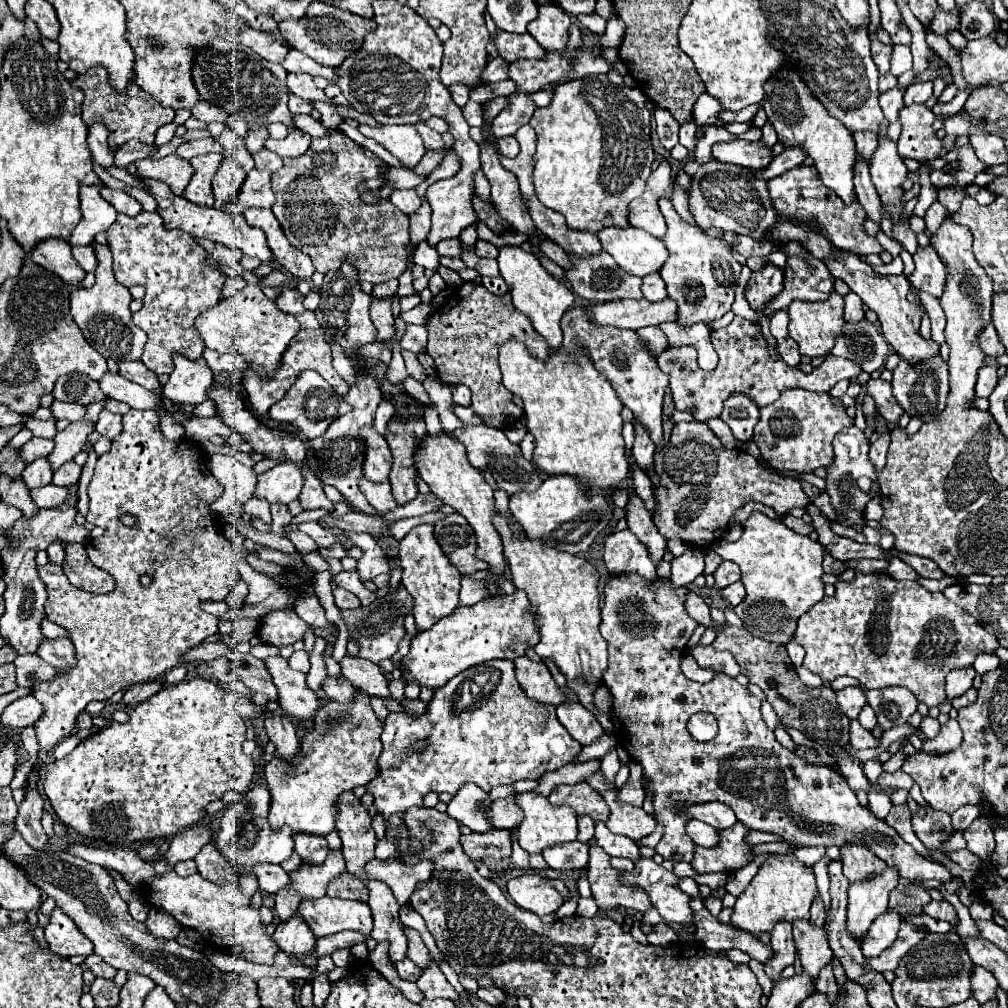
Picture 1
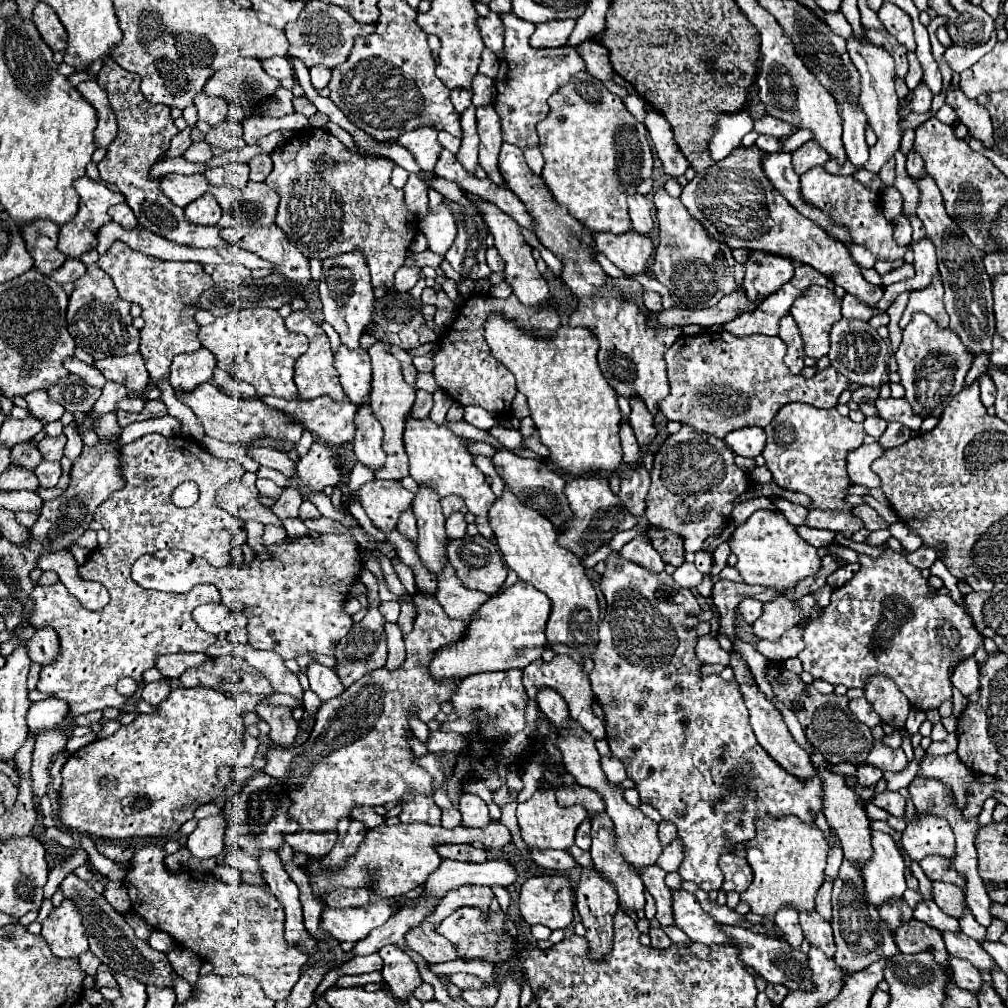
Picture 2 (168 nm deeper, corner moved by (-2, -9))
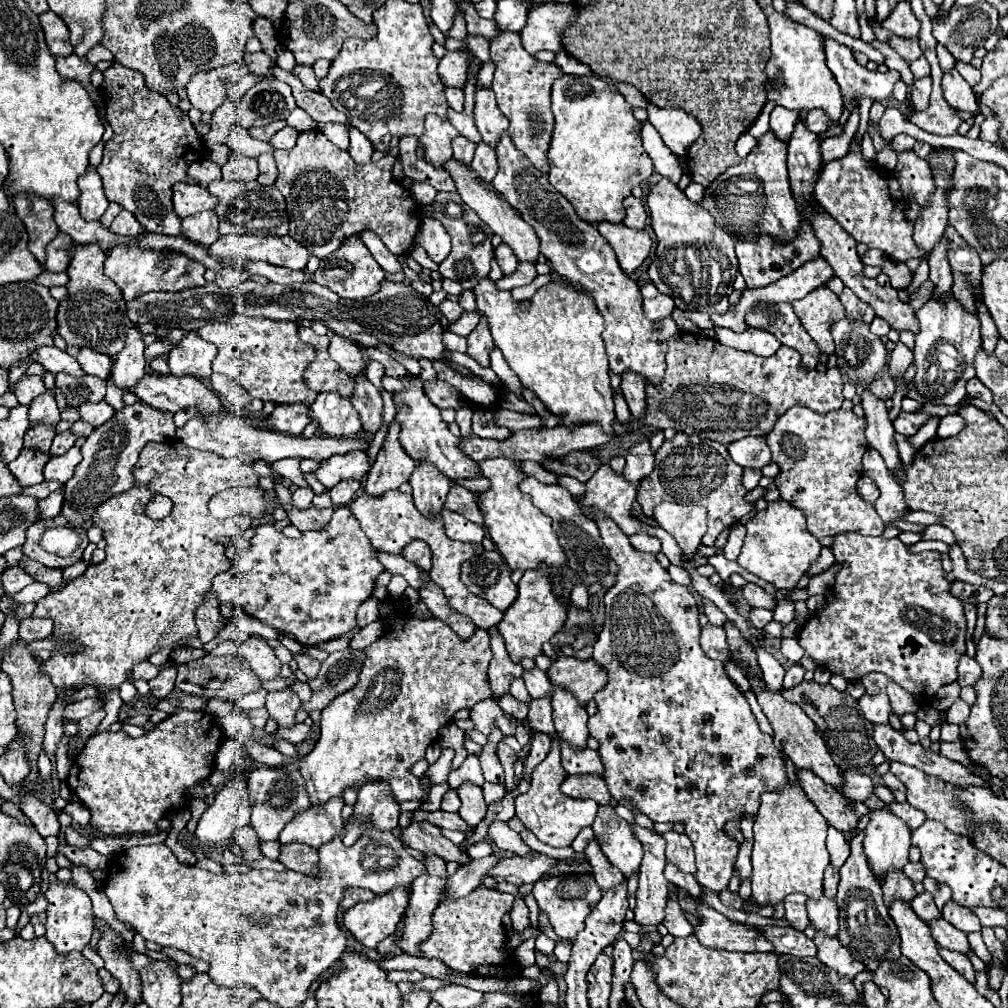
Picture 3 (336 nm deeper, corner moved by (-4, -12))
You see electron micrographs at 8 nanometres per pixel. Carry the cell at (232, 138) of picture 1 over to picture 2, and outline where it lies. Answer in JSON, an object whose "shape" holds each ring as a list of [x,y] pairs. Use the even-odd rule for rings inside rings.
{"shape":[[[221,121],[221,125],[215,125],[207,131],[205,141],[213,147],[243,147],[245,139],[243,139],[243,123],[235,123],[235,121]]]}

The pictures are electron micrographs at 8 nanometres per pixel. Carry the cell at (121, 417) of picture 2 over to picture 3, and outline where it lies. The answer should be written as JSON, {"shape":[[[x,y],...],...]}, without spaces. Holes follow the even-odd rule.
{"shape":[[[143,402],[125,406],[121,412],[115,412],[115,416],[103,424],[103,428],[95,428],[81,446],[83,458],[75,468],[75,474],[65,484],[61,516],[67,518],[67,524],[73,528],[89,530],[93,526],[93,514],[105,500],[135,486],[133,466],[139,458],[141,448],[147,442],[163,442],[175,438],[175,430],[177,428],[173,424],[173,414],[159,412],[157,408],[151,408]]]}

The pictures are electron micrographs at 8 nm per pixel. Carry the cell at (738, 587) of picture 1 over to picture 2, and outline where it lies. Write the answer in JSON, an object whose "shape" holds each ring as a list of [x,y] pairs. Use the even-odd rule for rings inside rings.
{"shape":[[[745,599],[745,601],[741,601],[741,605],[739,605],[739,613],[743,615],[743,619],[745,619],[747,623],[753,623],[753,621],[757,621],[757,617],[761,617],[761,613],[763,613],[763,603],[757,601],[757,599]]]}

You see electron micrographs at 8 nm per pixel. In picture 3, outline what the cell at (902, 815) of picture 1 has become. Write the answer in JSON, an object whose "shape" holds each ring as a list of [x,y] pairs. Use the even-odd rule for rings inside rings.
{"shape":[[[971,932],[967,938],[969,938],[969,944],[971,944],[973,952],[975,952],[983,962],[989,962],[989,960],[991,960],[991,954],[989,954],[983,938],[981,938],[981,932]]]}

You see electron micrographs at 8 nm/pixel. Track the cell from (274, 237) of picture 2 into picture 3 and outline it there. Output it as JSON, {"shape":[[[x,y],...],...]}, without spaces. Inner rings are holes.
{"shape":[[[231,234],[221,236],[209,246],[211,256],[221,256],[233,262],[237,270],[243,270],[243,260],[263,260],[275,266],[291,270],[305,270],[309,260],[307,248],[295,242],[291,236],[255,236],[255,234]]]}

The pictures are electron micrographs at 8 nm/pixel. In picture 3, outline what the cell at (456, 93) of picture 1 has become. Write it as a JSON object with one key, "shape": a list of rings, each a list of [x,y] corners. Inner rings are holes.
{"shape":[[[447,88],[445,90],[447,92],[447,102],[449,102],[449,106],[453,108],[453,110],[463,110],[463,100],[465,100],[465,96],[463,96],[463,90],[459,90],[459,88]]]}

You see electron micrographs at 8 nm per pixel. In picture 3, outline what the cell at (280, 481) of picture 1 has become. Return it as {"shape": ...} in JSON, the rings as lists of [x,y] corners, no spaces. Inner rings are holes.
{"shape":[[[361,450],[347,452],[347,454],[335,454],[327,460],[319,462],[319,468],[313,472],[317,480],[325,488],[333,488],[341,480],[361,480],[363,474],[367,474],[371,468],[367,454]]]}

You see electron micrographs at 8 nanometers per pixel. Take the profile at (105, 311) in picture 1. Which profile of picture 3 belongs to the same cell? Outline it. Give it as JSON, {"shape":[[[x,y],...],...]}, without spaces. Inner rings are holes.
{"shape":[[[75,244],[71,264],[67,268],[69,296],[59,302],[57,332],[69,346],[91,348],[107,356],[117,356],[125,346],[127,332],[135,324],[127,316],[127,304],[123,296],[119,296],[119,288],[115,288],[115,282],[105,276],[103,262],[105,252],[97,244]]]}

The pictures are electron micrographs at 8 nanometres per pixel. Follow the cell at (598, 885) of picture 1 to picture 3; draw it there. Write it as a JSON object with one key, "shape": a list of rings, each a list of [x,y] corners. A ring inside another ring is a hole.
{"shape":[[[599,806],[597,818],[591,824],[595,838],[607,856],[607,860],[617,866],[625,878],[631,878],[643,858],[643,848],[635,836],[631,836],[631,828],[627,828],[627,822],[619,818],[613,810],[613,806]]]}

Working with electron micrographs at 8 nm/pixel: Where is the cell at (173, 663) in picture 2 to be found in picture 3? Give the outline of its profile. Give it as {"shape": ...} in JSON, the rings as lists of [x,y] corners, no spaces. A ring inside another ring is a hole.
{"shape":[[[145,660],[145,662],[139,662],[137,666],[135,666],[135,672],[131,672],[131,680],[137,680],[137,678],[143,678],[143,680],[151,680],[151,678],[155,678],[163,668],[167,668],[167,666],[177,666],[175,662],[165,662],[165,664],[159,664],[159,666],[155,666],[155,664],[151,664],[149,660]]]}

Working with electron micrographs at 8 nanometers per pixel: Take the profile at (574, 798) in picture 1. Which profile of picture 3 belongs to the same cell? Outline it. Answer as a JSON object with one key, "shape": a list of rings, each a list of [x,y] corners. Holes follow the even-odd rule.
{"shape":[[[581,774],[581,776],[567,776],[561,784],[561,792],[569,798],[591,798],[597,804],[611,804],[611,794],[607,792],[607,784],[601,776],[595,774]]]}

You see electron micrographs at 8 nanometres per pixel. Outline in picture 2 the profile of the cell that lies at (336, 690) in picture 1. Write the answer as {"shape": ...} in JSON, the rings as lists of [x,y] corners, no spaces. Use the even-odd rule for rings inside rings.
{"shape":[[[309,663],[307,665],[307,677],[309,677],[309,683],[311,683],[311,691],[315,691],[321,701],[337,697],[345,691],[337,673],[333,669],[325,667],[325,665]]]}

